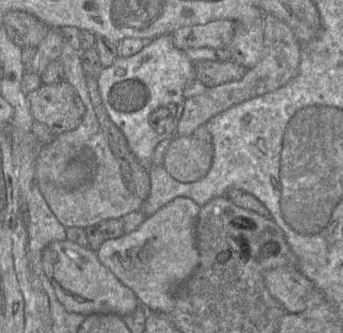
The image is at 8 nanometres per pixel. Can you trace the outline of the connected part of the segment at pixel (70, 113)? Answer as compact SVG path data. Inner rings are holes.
M64 80L57 84L43 84L25 96L34 120L47 125L54 134L58 135L76 129L82 122L83 116L79 114L75 105L76 95L74 88Z

